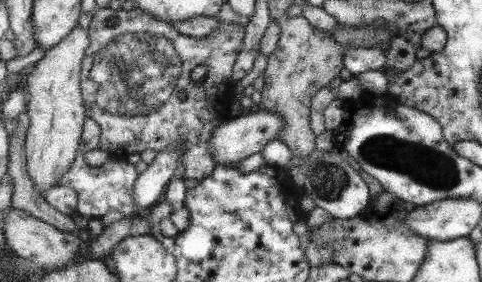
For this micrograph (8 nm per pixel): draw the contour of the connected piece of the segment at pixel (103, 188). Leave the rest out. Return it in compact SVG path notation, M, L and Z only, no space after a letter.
M88 118L82 134L82 143L77 153L76 161L72 169L63 177L62 184L74 188L80 196L78 212L89 216L89 218L100 219L109 210L117 210L125 218L131 217L136 212L134 205L134 185L136 184L137 171L135 166L126 159L109 159L107 164L100 166L90 166L85 162L85 154L89 150L98 148L100 142L100 126L96 120Z

